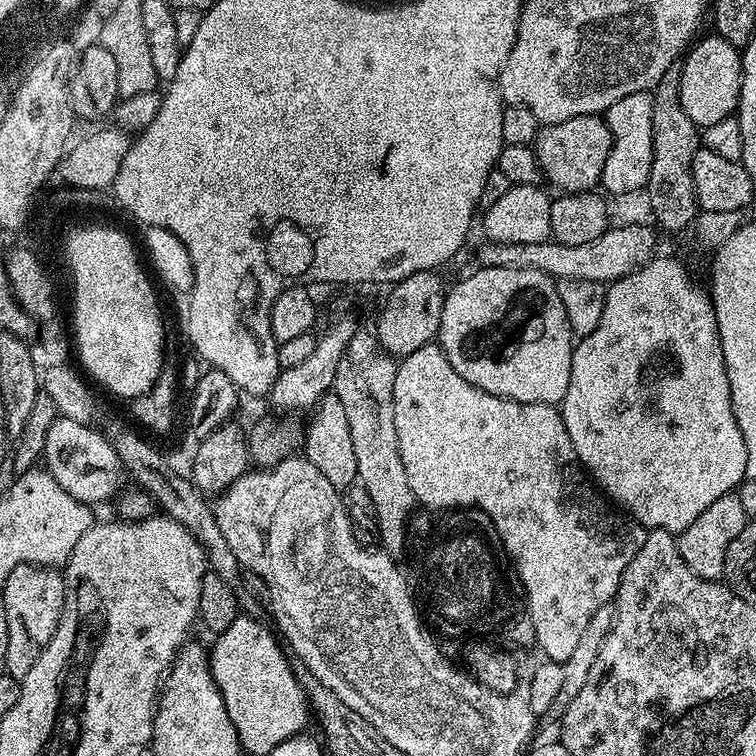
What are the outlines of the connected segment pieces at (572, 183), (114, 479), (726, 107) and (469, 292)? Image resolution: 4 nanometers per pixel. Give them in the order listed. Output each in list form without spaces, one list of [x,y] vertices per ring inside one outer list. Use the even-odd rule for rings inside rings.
[[[603,115],[566,118],[566,122],[545,124],[534,141],[536,157],[545,181],[565,192],[590,192],[600,184],[600,175],[612,149],[612,134]]]
[[[60,416],[46,434],[46,446],[42,453],[46,471],[80,504],[97,506],[103,500],[111,501],[121,491],[122,465],[111,440],[103,431],[95,432],[93,425],[71,421]]]
[[[711,35],[705,40],[697,39],[687,49],[680,70],[682,110],[686,110],[686,114],[690,114],[692,121],[701,129],[733,115],[740,103],[741,49],[735,48],[724,36]]]
[[[477,267],[475,271],[470,273],[465,280],[460,280],[456,285],[451,285],[447,289],[447,296],[442,306],[438,343],[441,350],[446,354],[450,366],[454,366],[454,370],[458,370],[458,374],[462,374],[462,378],[466,378],[466,382],[470,382],[495,396],[501,396],[514,402],[526,402],[527,404],[559,405],[566,398],[566,386],[570,386],[574,333],[570,322],[566,318],[566,310],[562,307],[562,298],[558,298],[556,280],[533,268],[530,270],[514,270],[513,268]]]

